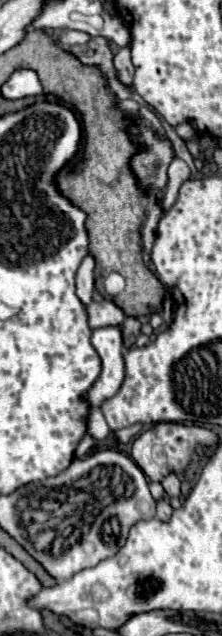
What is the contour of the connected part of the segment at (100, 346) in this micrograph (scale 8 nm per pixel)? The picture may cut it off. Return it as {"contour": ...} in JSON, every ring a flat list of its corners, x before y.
{"contour":[[100,327,92,331,92,347,100,355,102,371,94,385,86,393,90,407,100,407,102,401,116,395,124,379,124,359,122,359,122,333,120,327]]}

